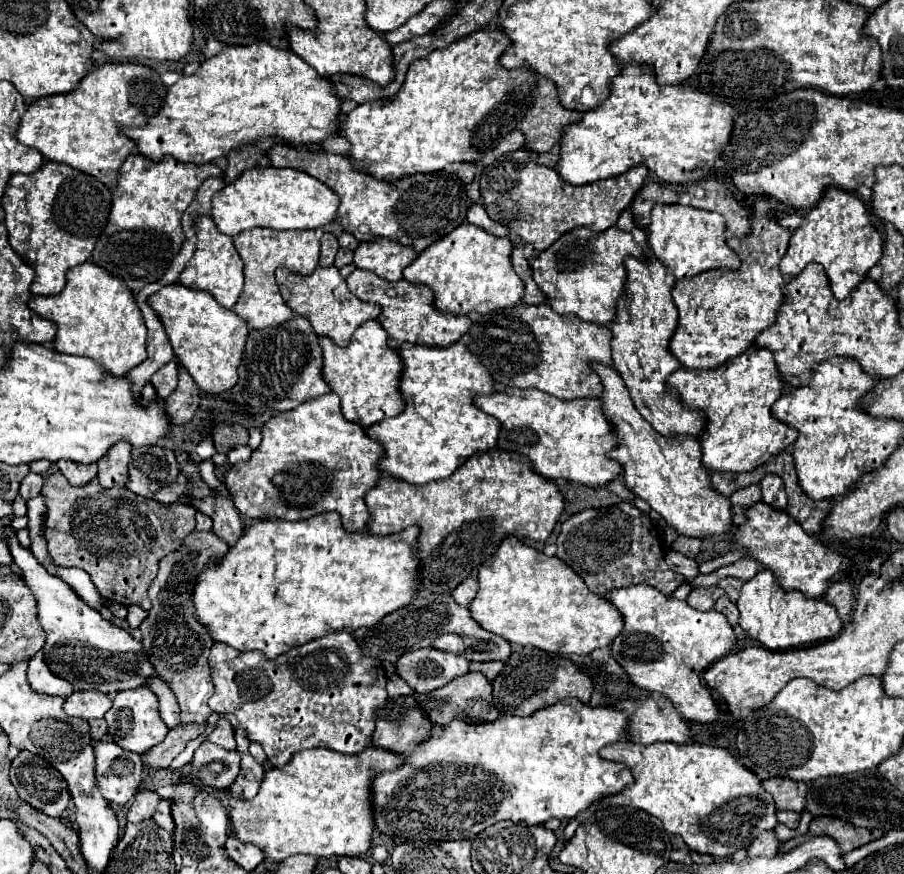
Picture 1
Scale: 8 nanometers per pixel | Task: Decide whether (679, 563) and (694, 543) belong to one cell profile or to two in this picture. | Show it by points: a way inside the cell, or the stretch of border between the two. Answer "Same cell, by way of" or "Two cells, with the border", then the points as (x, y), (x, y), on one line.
Two cells, with the border (669, 549), (672, 551), (676, 551), (676, 553), (682, 553), (682, 555), (690, 557), (690, 559), (699, 559)

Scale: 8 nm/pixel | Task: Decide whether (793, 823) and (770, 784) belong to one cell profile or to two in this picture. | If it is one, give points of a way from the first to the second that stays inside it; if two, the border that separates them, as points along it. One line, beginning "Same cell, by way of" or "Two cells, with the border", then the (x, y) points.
Two cells, with the border (778, 810), (796, 811), (797, 813), (802, 814)

